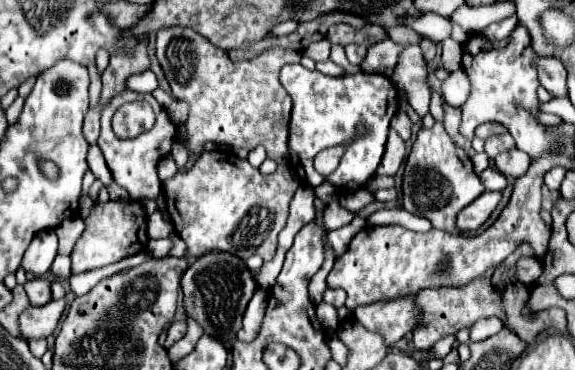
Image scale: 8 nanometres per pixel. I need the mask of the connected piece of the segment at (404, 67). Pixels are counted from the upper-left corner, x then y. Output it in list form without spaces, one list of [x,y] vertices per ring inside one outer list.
[[[408,47],[404,49],[404,53],[400,55],[396,73],[392,75],[392,81],[398,89],[406,91],[410,105],[414,107],[414,111],[424,117],[428,113],[428,105],[430,105],[430,85],[428,85],[428,71],[424,65],[424,57],[420,47]]]

